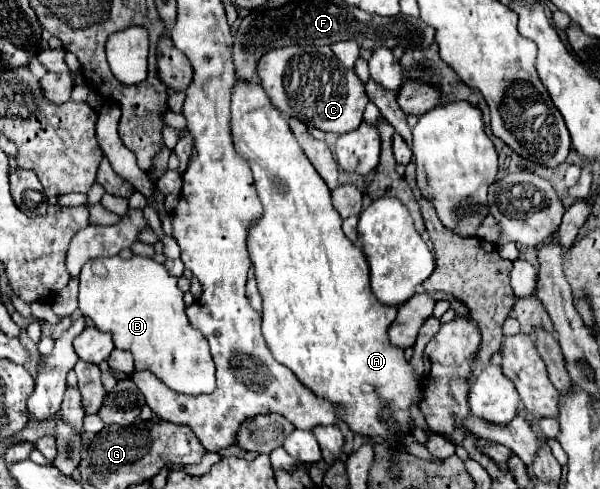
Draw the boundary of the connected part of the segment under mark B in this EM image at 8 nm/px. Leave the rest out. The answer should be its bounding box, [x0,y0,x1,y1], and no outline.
[79,256,215,394]

